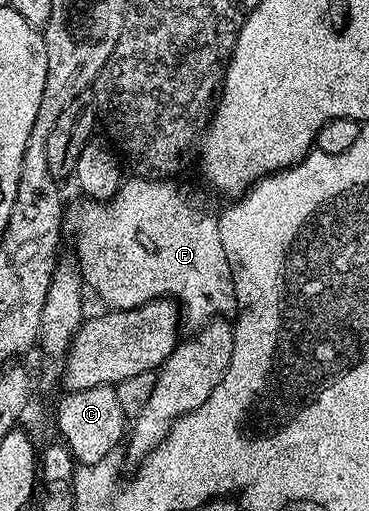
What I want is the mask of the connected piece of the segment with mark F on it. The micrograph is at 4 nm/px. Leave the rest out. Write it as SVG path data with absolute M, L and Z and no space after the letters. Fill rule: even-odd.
M131 176L119 184L109 201L83 200L82 214L75 219L73 256L82 272L82 280L102 297L110 297L105 308L138 309L157 297L169 297L178 302L181 316L193 327L207 325L223 315L233 314L234 271L228 263L224 243L220 243L218 222L190 202L190 197L173 180L150 181Z

